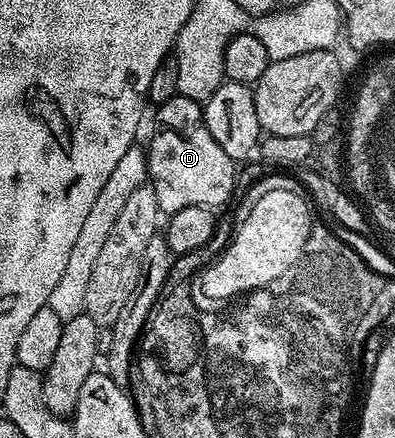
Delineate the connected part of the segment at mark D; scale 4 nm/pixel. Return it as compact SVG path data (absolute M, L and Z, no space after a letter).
M176 94L165 103L155 108L156 128L152 131L152 140L146 143L146 154L148 157L148 179L151 186L156 189L158 205L165 216L178 213L178 209L190 209L190 205L204 206L211 209L219 209L236 188L237 164L214 141L210 129L206 129L203 106L197 100Z

